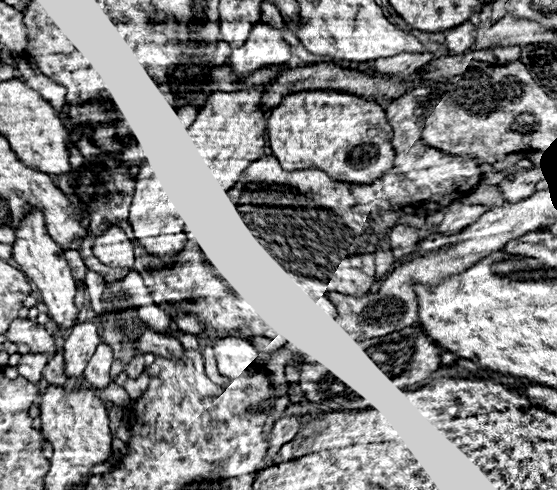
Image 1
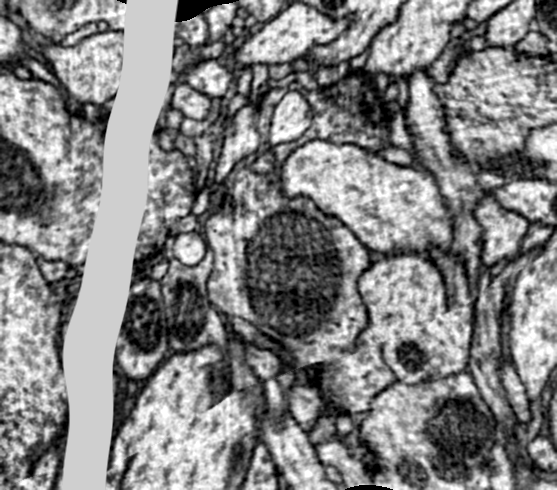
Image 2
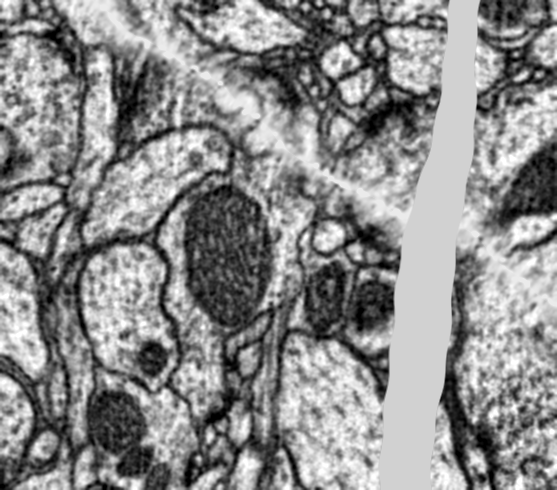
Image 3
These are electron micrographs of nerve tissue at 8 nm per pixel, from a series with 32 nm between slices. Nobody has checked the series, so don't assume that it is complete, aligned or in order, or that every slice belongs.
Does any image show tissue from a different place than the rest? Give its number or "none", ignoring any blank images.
none

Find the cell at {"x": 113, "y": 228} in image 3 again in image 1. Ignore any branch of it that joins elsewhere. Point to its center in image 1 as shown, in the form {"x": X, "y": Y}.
{"x": 233, "y": 131}

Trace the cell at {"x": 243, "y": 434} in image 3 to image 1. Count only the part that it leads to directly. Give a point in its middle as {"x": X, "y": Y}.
{"x": 459, "y": 215}

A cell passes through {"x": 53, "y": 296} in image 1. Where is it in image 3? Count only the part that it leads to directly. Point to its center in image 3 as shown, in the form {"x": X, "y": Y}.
{"x": 245, "y": 24}

